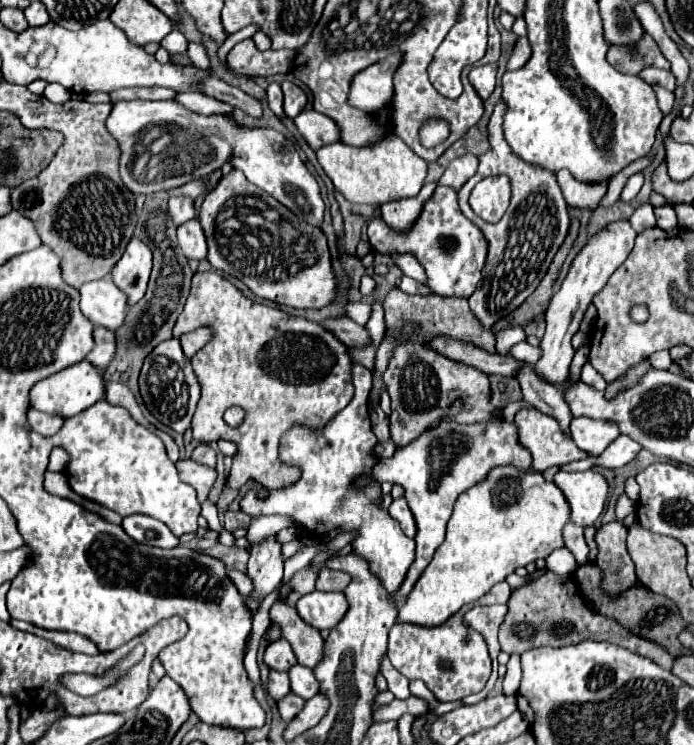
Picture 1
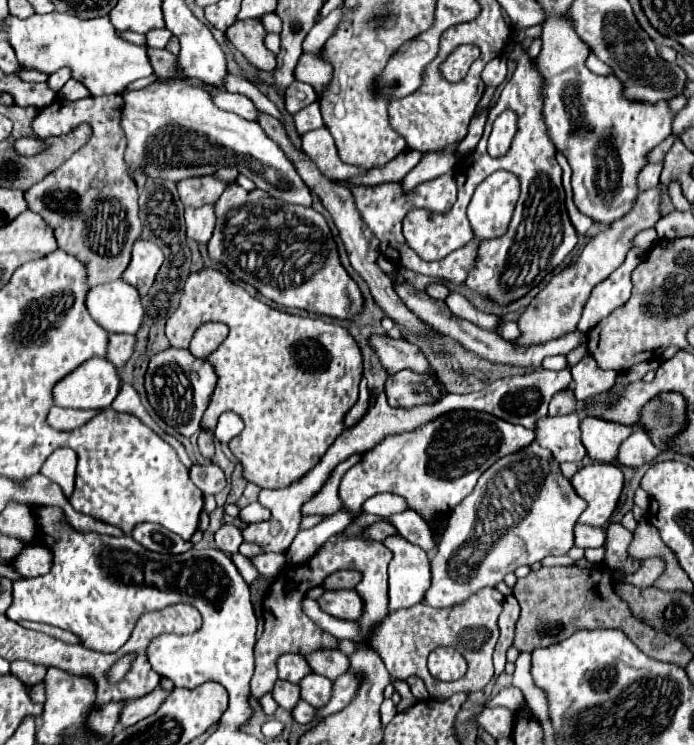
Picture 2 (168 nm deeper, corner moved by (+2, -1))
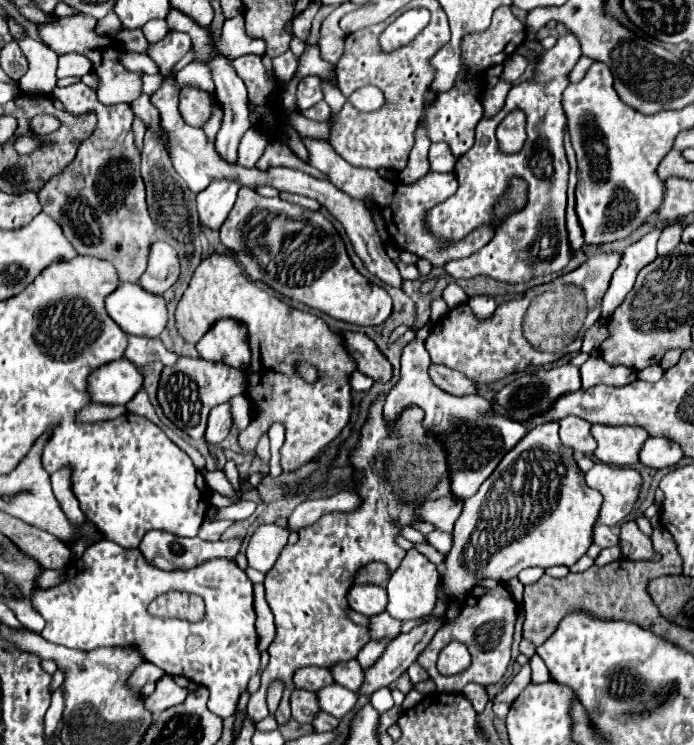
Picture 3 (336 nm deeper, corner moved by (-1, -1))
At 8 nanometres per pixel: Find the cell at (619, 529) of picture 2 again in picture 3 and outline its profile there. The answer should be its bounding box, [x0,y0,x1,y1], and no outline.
[620,520,656,560]

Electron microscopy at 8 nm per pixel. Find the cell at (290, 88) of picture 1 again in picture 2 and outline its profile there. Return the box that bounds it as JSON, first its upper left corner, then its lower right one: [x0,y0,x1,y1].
[285,80,317,114]

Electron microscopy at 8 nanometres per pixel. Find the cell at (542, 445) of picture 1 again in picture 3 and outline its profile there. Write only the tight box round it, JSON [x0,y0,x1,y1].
[560,416,596,456]

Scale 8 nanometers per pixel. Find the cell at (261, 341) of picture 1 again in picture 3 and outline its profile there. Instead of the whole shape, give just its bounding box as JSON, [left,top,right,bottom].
[176,254,356,474]

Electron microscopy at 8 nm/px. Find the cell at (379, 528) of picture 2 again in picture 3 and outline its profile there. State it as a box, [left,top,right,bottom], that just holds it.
[415,544,445,574]

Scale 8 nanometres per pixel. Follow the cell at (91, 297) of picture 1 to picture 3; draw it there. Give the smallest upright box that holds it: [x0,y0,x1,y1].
[104,284,166,338]

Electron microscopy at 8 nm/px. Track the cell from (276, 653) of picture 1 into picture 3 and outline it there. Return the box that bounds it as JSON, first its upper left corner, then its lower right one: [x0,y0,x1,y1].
[294,666,332,692]

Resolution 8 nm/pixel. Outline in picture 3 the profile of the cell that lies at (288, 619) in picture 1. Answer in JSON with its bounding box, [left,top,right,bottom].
[330,660,364,692]

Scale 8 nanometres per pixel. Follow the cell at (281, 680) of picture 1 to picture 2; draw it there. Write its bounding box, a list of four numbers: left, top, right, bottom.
[273,680,299,710]

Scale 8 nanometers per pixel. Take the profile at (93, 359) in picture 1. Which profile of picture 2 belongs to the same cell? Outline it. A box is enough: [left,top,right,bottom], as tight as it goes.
[107,334,137,368]

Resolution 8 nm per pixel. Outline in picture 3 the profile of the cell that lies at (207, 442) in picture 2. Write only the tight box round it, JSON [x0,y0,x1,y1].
[206,404,232,444]

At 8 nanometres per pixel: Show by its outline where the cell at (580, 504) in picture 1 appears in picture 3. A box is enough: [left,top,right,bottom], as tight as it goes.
[586,462,642,526]

